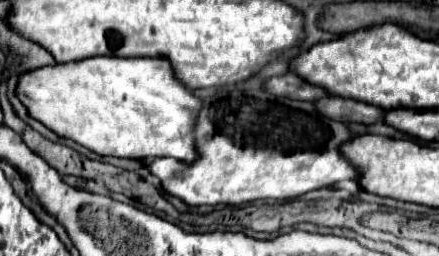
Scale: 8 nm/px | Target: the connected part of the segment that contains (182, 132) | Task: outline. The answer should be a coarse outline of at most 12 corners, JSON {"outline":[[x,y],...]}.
{"outline":[[168,59],[24,73],[16,95],[98,155],[198,159]]}

